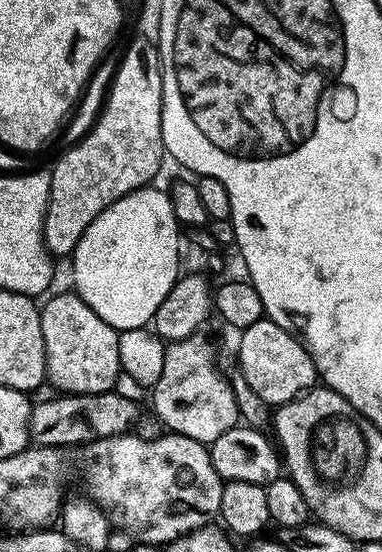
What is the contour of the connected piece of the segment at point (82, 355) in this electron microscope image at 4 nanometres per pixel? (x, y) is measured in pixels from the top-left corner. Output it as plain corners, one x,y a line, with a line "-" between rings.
73,290
62,292
59,296
51,295
45,305
40,308
40,330
46,347
46,380
53,384
59,393
71,396
83,396
84,394
104,394
115,391
117,380
123,370
120,362
120,351
117,346
119,331
113,328
88,302
78,297

